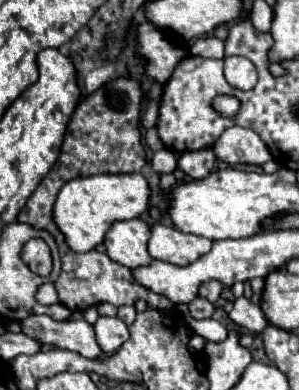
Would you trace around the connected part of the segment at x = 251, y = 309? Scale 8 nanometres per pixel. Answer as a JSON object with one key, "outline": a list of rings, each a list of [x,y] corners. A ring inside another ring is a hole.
{"outline":[[[241,296],[235,300],[235,306],[233,310],[229,312],[229,318],[237,324],[237,326],[243,326],[251,332],[263,332],[265,326],[267,326],[267,318],[265,314],[261,312],[261,308],[257,304],[253,304],[249,298]]]}

